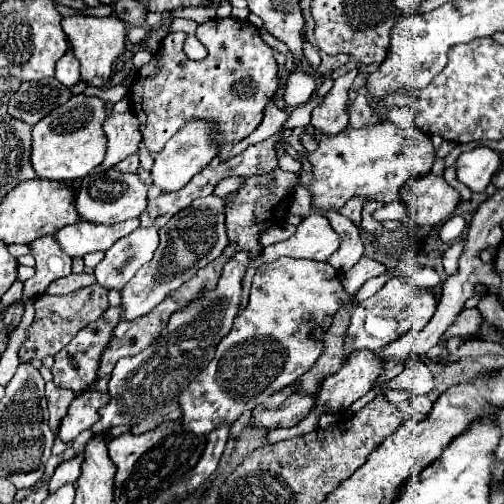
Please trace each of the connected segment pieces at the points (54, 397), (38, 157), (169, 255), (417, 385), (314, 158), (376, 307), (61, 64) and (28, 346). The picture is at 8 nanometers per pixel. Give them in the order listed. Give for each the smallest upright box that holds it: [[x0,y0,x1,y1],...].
[[45,382,75,434],[31,96,107,180],[121,194,227,320],[385,358,435,396],[307,120,435,210],[345,280,437,352],[55,50,81,88],[18,284,109,361]]

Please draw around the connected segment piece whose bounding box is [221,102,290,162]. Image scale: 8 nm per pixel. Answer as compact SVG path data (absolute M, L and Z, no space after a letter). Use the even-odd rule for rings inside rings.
M270 102L265 109L264 118L261 124L256 128L256 130L251 133L248 137L243 139L239 144L237 144L229 153L226 158L221 161L225 161L233 156L241 154L250 145L256 144L266 140L270 136L276 134L280 127L288 120L290 112L283 111L279 109L274 102Z

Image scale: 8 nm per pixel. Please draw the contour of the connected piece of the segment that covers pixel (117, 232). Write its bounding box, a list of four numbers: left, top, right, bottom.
[55,218,139,256]

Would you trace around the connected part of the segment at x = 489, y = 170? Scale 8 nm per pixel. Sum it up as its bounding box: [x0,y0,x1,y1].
[455,146,503,192]

